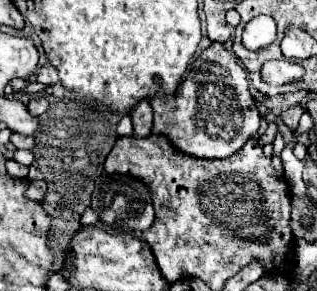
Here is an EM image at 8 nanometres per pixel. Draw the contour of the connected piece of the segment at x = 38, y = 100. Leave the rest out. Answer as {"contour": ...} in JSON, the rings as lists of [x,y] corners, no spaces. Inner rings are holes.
{"contour":[[[35,96],[35,98],[27,104],[27,108],[31,108],[31,110],[29,110],[31,114],[41,116],[41,114],[49,108],[49,100],[47,100],[47,96]]]}

